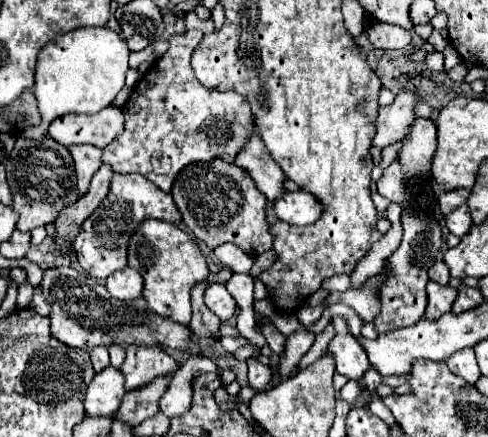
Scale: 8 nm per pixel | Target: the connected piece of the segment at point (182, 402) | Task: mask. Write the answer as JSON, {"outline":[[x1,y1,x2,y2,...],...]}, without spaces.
{"outline":[[194,353,188,357,188,361,176,371,172,383,168,385,166,393,160,399,160,411,166,417,178,417,182,413,186,413,190,409,192,403,192,381,196,377,196,373,200,371,214,371,220,373,220,369,214,365,212,359]]}

